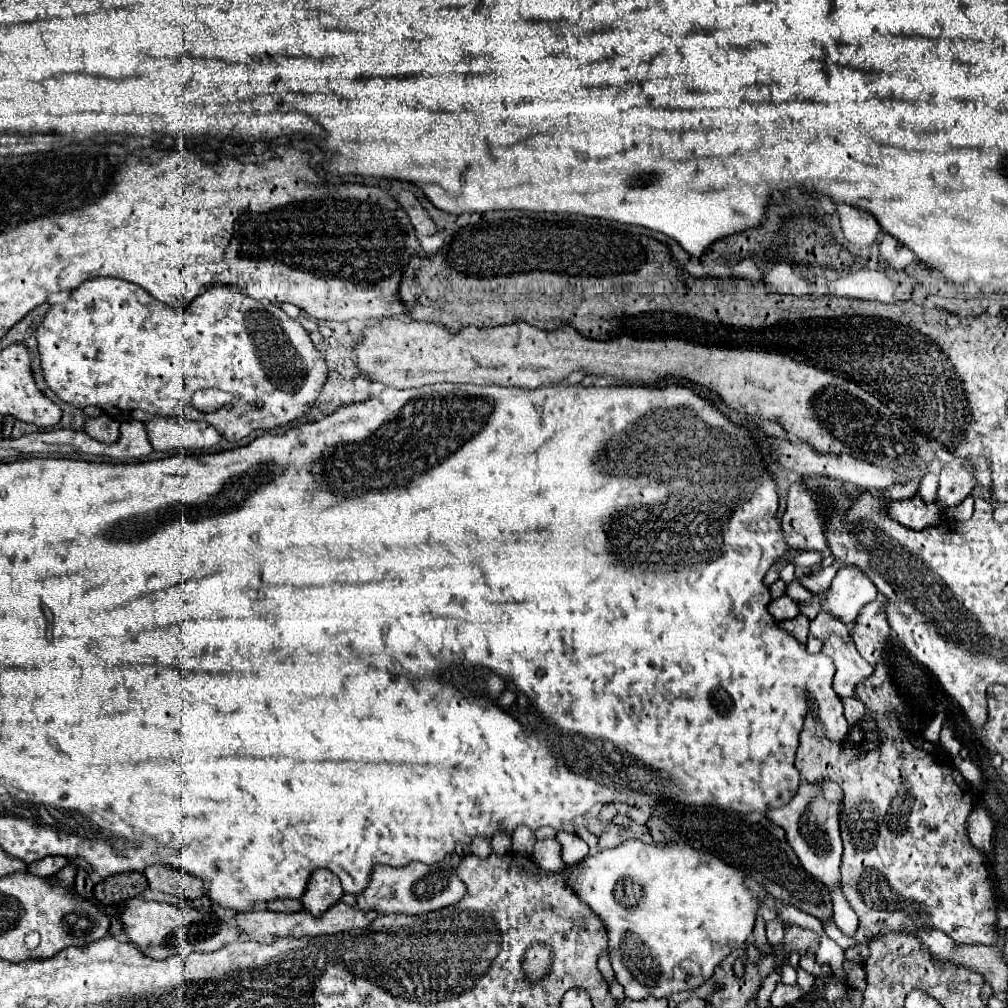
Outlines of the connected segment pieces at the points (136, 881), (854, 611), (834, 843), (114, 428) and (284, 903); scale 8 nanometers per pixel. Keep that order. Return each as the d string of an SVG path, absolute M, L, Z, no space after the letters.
M124 872L98 882L94 886L94 896L104 904L122 904L130 898L140 896L146 888L148 882L142 872Z
M844 566L834 576L828 592L822 598L812 596L810 600L802 602L800 612L808 620L814 620L814 616L824 610L830 616L840 618L844 624L852 624L862 606L872 602L876 594L878 594L876 586L872 586L864 572L852 566Z
M802 784L796 798L790 802L796 810L790 810L788 804L776 810L770 810L766 818L780 828L784 828L788 844L796 852L804 870L824 884L830 892L840 886L840 862L842 862L842 840L838 814L842 806L842 790L836 784Z
M102 414L98 418L88 418L84 430L94 440L104 442L104 444L112 444L120 436L120 422L114 420L114 418L110 418L108 414Z
M272 900L266 906L268 906L268 910L276 910L276 912L298 912L298 910L302 910L300 900Z

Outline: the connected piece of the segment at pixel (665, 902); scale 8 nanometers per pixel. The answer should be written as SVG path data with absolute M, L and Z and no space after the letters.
M626 840L620 846L616 846L616 848L590 854L582 862L570 866L564 872L564 878L566 878L566 884L602 918L602 922L604 922L604 926L608 930L610 962L612 962L612 968L616 972L616 980L624 986L624 994L626 996L634 996L634 998L644 998L644 996L668 998L668 996L672 996L676 992L696 990L700 984L704 984L708 978L712 978L714 968L728 956L728 952L732 952L738 946L744 946L746 938L754 930L758 900L754 898L754 894L746 886L746 876L740 870L736 870L734 866L722 862L720 858L716 858L716 856L712 856L708 852L700 852L700 850L696 850L696 848L688 846L688 844L680 844L680 842L672 842L672 844L644 844L642 840Z

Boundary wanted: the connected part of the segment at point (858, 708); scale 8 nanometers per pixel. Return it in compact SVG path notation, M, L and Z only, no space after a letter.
M854 697L842 698L842 703L844 707L844 716L849 726L856 724L855 722L860 720L860 718L867 712L864 704L859 700L856 700Z

